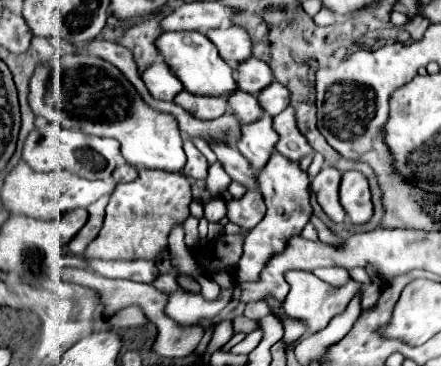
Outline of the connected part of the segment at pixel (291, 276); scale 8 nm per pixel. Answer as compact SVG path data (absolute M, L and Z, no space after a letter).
M289 271L285 279L287 279L287 283L291 285L291 291L289 291L289 295L285 297L283 309L285 309L285 313L289 313L291 317L297 317L297 319L305 321L305 325L309 327L311 333L317 333L317 331L321 331L321 329L325 329L327 323L329 323L335 315L343 313L343 311L347 309L349 301L357 295L357 289L361 287L361 283L357 283L357 281L353 281L353 279L351 279L347 285L343 285L343 287L331 287L331 285L327 285L325 281L321 281L319 277L315 277L313 273L307 273L307 271Z

